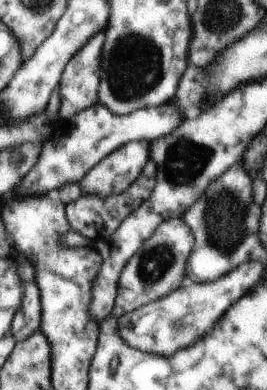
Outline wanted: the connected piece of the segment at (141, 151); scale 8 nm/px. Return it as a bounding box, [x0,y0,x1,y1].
[80,141,151,199]

